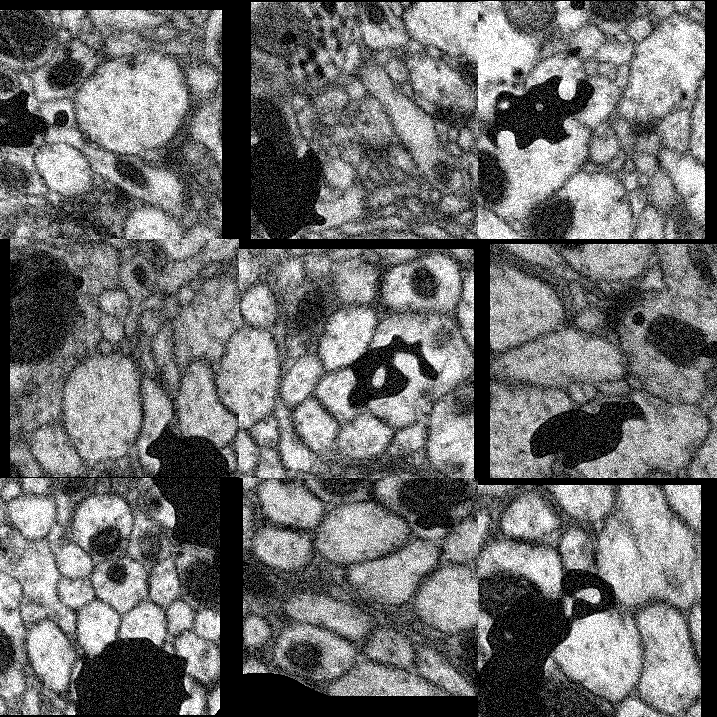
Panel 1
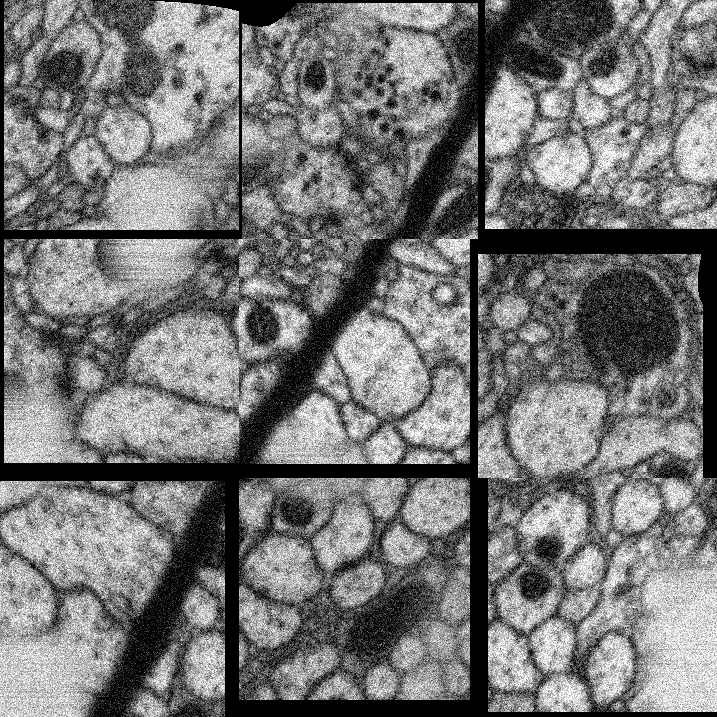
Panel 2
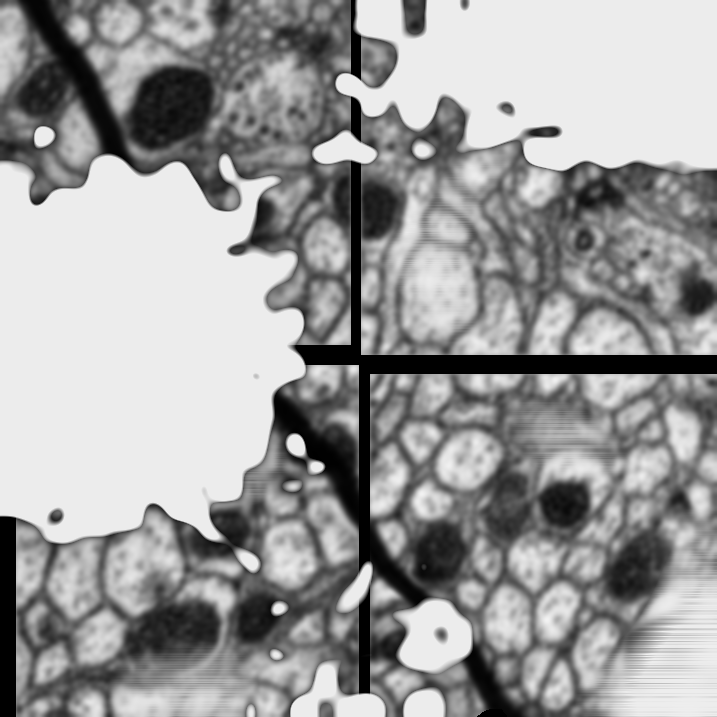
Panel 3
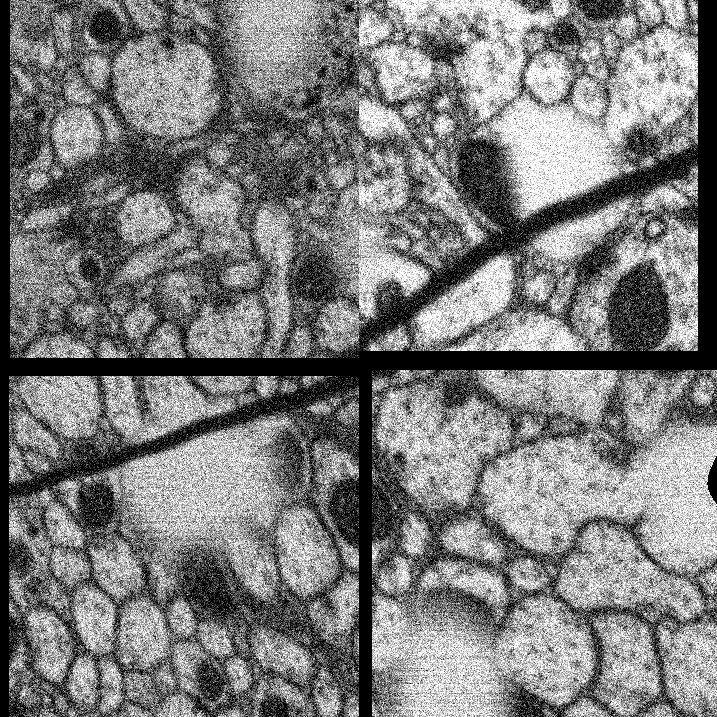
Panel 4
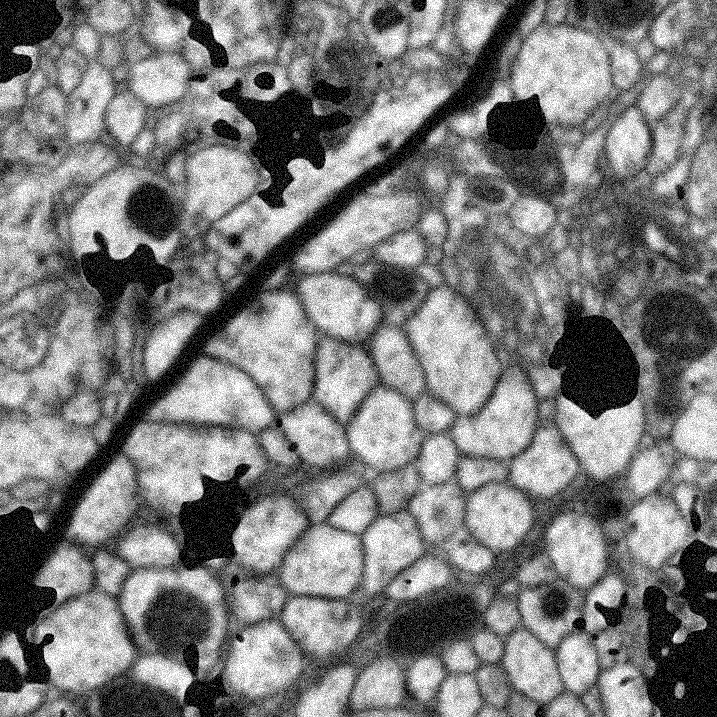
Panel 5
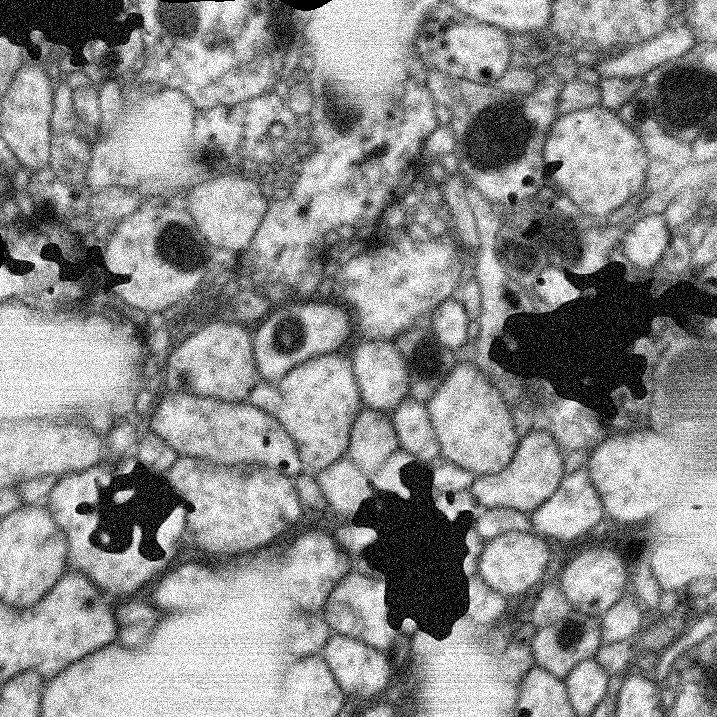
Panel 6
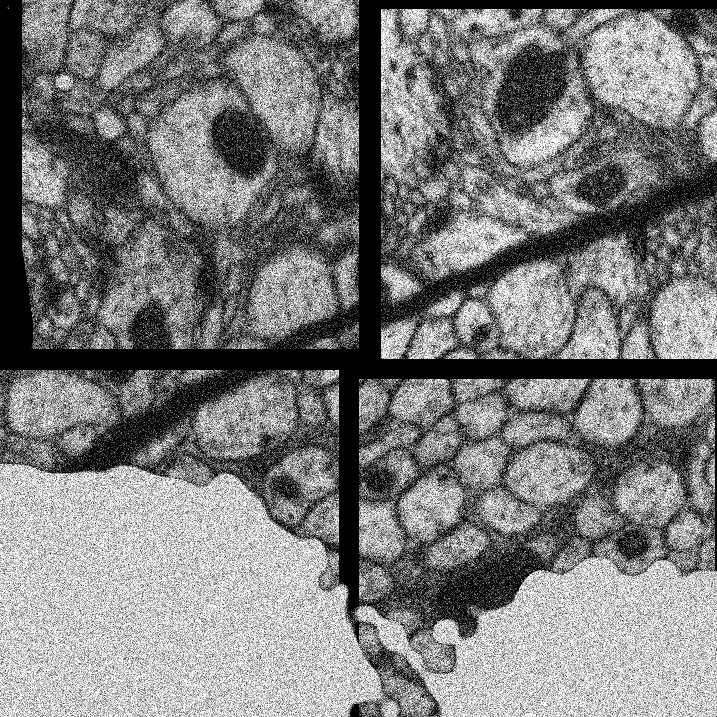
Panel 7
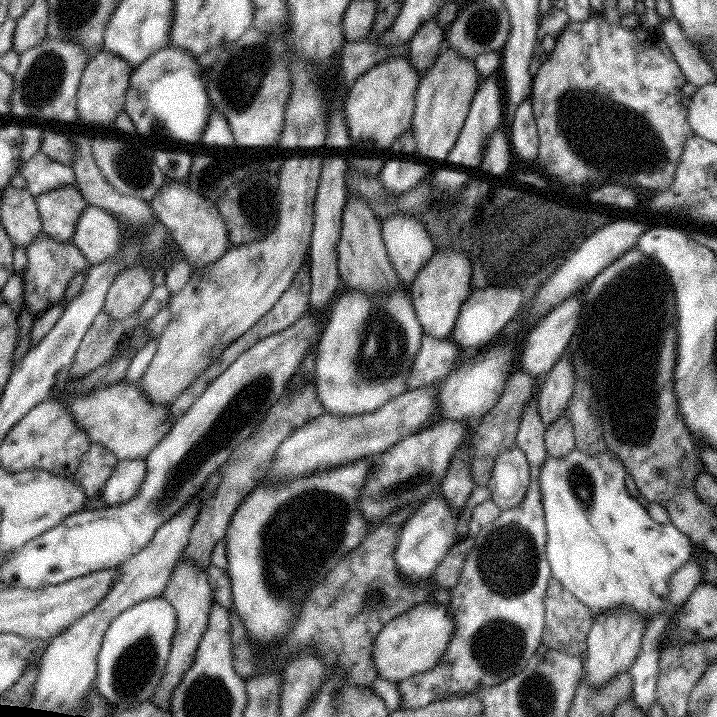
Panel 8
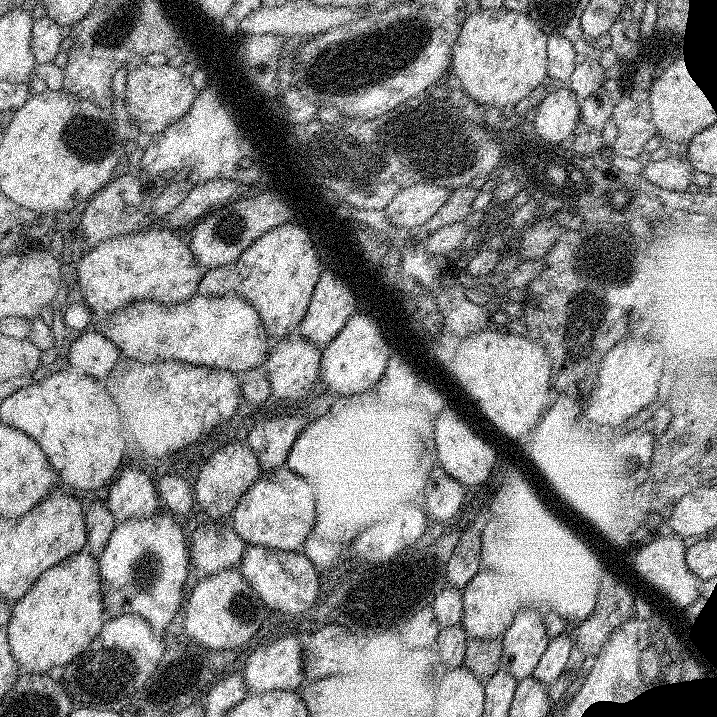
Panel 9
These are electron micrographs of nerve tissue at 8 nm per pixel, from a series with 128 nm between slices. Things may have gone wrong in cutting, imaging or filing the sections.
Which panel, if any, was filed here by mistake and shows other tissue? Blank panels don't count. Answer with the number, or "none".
8

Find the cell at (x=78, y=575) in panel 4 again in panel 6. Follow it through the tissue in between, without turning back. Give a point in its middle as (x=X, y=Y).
(x=613, y=657)

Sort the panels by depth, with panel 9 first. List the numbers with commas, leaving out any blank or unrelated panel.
9, 5, 6, 7, 2, 1, 4, 3

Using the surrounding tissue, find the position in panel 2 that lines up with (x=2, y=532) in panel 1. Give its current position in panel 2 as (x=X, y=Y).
(x=667, y=517)

